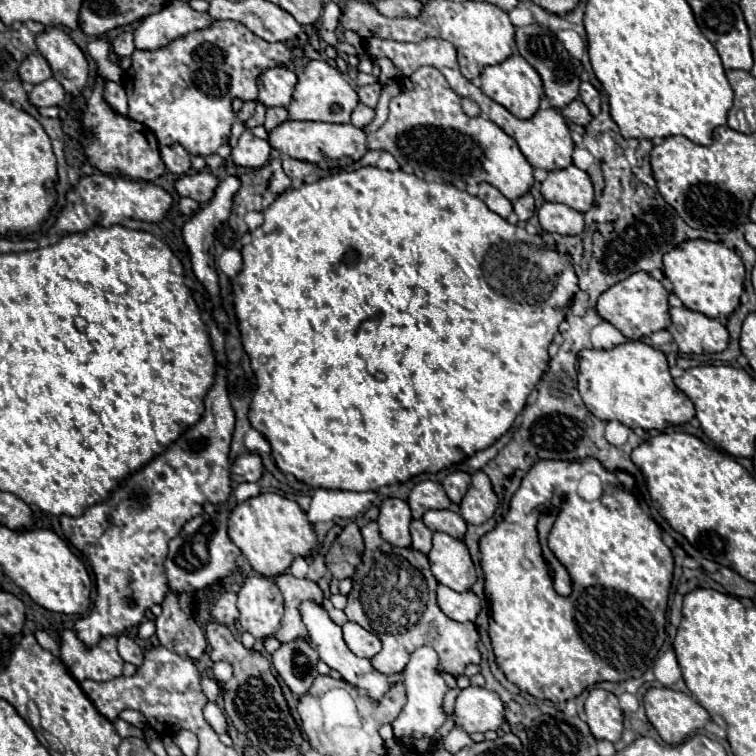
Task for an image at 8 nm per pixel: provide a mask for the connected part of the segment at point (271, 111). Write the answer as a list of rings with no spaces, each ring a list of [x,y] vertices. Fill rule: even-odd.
[[[268,107],[264,127],[266,127],[266,131],[272,131],[276,125],[280,125],[282,121],[288,121],[288,119],[290,119],[290,115],[284,107]]]

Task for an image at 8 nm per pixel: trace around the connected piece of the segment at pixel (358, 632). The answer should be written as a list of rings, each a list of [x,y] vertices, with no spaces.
[[[348,621],[344,627],[344,641],[348,645],[348,649],[358,655],[358,657],[374,657],[380,651],[380,639],[372,633],[368,633],[364,627],[360,627],[358,623]]]

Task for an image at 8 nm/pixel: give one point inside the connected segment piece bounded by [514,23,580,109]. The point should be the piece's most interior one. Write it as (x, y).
(538, 45)

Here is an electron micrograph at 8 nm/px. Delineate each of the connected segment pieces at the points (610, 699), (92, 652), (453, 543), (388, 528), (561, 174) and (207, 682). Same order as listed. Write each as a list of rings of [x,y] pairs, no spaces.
[[[592,689],[586,697],[584,711],[588,715],[586,723],[592,729],[596,739],[608,739],[616,743],[622,735],[622,709],[618,705],[618,697],[604,689]]]
[[[74,629],[60,631],[60,659],[78,681],[84,681],[84,679],[97,682],[110,681],[122,675],[122,665],[124,665],[122,657],[116,651],[116,637],[102,637],[94,647],[88,647],[76,637]]]
[[[434,533],[428,559],[436,581],[454,591],[468,591],[476,581],[476,569],[468,547],[460,539],[446,533]]]
[[[384,499],[380,503],[380,513],[378,513],[378,529],[380,535],[386,543],[394,547],[408,547],[412,543],[408,525],[412,521],[410,507],[402,499]]]
[[[574,165],[550,171],[542,181],[540,193],[546,201],[564,203],[580,213],[586,213],[594,201],[594,189],[588,173]]]
[[[202,677],[202,691],[204,691],[204,695],[210,699],[210,701],[216,701],[216,697],[220,695],[220,685],[214,681],[214,679],[210,679],[210,677]]]

